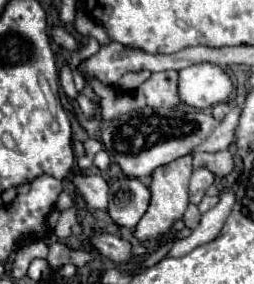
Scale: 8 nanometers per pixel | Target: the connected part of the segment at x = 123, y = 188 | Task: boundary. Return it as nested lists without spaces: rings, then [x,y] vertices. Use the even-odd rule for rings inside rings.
[[[119,176],[117,184],[109,186],[109,216],[115,224],[135,228],[149,206],[151,192],[139,178]]]

